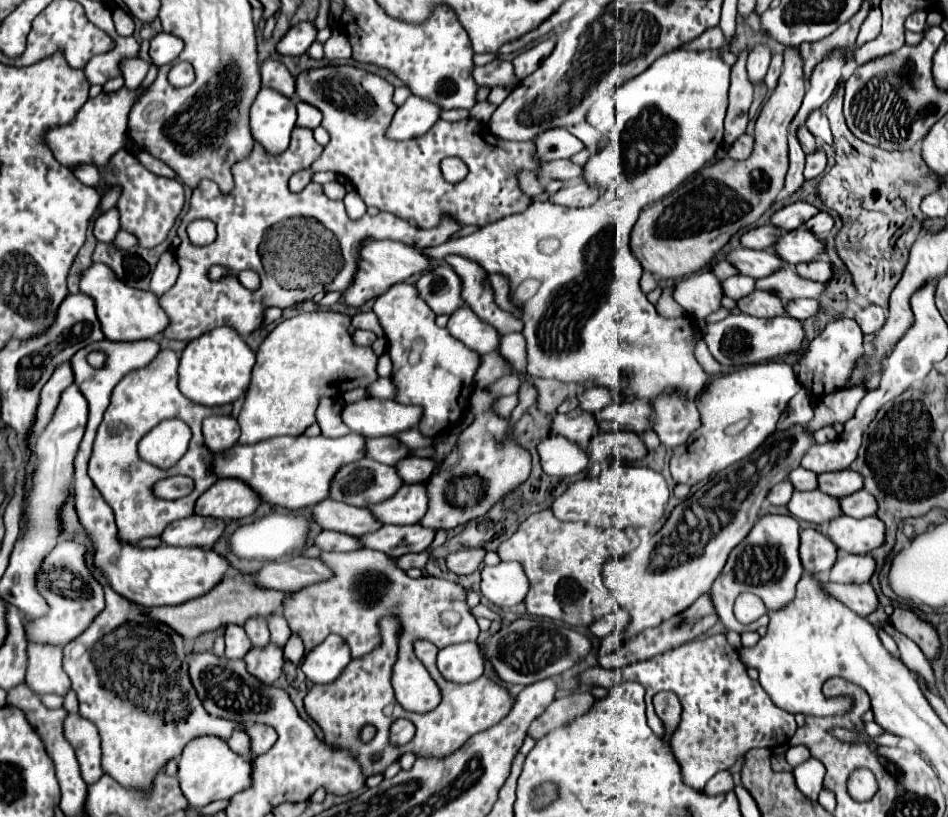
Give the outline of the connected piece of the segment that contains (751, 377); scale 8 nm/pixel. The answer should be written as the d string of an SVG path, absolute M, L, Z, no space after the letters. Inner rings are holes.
M769 362L769 364L761 364L761 366L747 366L747 368L741 368L737 372L731 372L731 374L725 374L725 376L711 380L709 386L705 388L705 394L701 394L701 398L697 398L697 408L701 412L703 426L697 432L693 432L685 444L681 444L673 450L673 456L669 462L673 480L679 484L691 486L691 484L699 482L701 478L707 478L707 476L723 470L725 466L749 456L775 430L775 424L777 424L781 410L787 406L789 398L793 398L801 388L801 384L795 378L795 372L791 372L791 370L793 368L785 362ZM737 422L745 422L741 432L727 434L727 428L731 428Z

